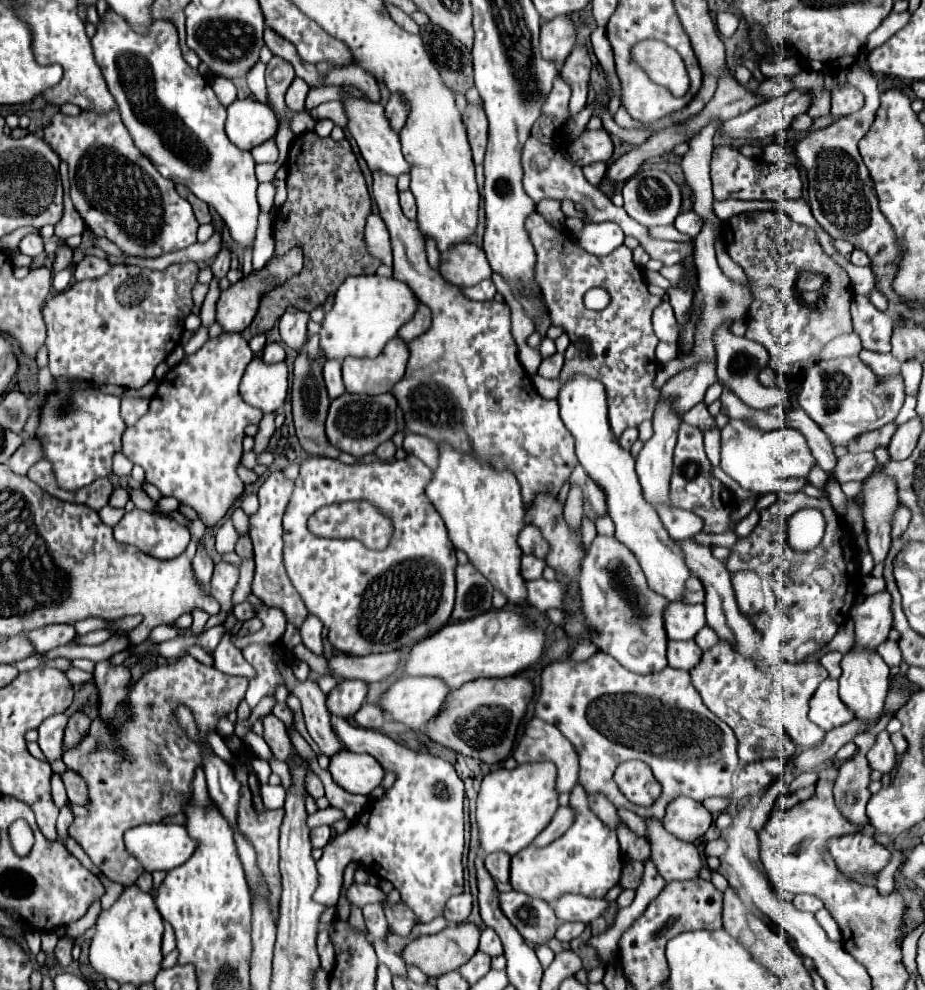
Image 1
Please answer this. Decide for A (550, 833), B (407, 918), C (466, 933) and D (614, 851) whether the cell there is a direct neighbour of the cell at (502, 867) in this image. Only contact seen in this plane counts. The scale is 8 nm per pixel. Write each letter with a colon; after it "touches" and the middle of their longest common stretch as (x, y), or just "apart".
A: apart
B: apart
C: apart
D: touches (510, 868)

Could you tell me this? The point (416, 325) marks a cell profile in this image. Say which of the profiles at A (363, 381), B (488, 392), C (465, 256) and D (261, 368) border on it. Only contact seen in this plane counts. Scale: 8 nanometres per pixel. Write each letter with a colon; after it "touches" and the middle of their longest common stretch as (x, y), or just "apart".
A: touches (401, 339)
B: touches (430, 321)
C: apart
D: apart

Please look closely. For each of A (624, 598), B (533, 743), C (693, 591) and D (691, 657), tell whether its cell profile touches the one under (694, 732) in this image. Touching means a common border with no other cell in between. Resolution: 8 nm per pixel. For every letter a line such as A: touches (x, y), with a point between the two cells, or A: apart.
A: touches (628, 668)
B: touches (567, 738)
C: apart
D: touches (678, 668)

